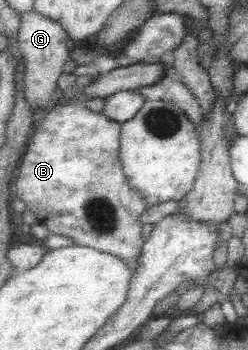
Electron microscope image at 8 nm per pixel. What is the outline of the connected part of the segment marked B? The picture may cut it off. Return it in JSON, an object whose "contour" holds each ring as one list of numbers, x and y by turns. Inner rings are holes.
{"contour":[[84,103,53,105,30,135,16,176,16,197,36,215,50,234,70,238,74,244,93,247,118,257,132,272,142,251,142,224,138,217,148,209,138,192,130,190,118,157,121,124,92,112]]}

